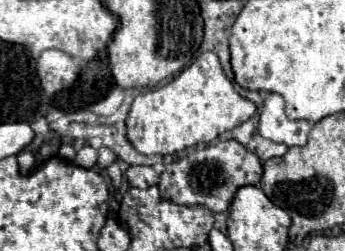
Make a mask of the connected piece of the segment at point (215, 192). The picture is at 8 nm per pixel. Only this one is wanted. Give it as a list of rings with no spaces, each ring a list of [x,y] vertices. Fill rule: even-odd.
[[[224,140],[224,142],[214,142],[204,148],[198,148],[192,154],[180,158],[178,162],[168,164],[166,172],[160,174],[158,188],[160,188],[162,200],[170,200],[184,206],[204,206],[212,214],[218,214],[230,208],[238,188],[248,184],[256,186],[260,178],[262,178],[262,160],[254,152],[246,150],[246,146],[240,144],[238,140]],[[200,166],[214,166],[214,168],[218,166],[220,170],[214,170],[214,174],[192,174],[194,168],[200,168]]]

